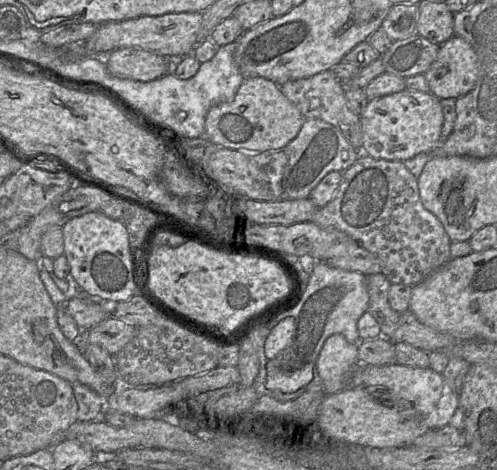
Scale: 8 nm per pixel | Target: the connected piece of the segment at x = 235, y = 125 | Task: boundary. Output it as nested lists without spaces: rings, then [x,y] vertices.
[[[244,77],[234,98],[214,105],[205,118],[205,136],[213,144],[238,151],[268,152],[284,150],[298,135],[305,121],[300,110],[281,92],[280,87],[262,77]]]

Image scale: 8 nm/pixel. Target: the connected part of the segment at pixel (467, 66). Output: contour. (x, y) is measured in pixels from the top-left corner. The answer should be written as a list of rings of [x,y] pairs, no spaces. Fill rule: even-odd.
[[[454,35],[440,45],[434,62],[424,75],[430,92],[438,99],[457,99],[476,84],[477,55],[465,39]]]

